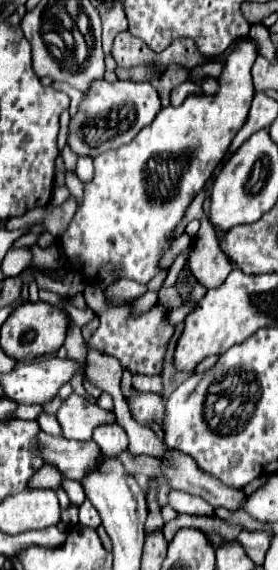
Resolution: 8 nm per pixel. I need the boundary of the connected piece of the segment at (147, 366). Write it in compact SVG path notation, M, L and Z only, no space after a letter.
M87 285L85 291L85 301L87 305L99 315L99 329L93 333L89 339L89 347L97 347L99 351L105 351L121 361L121 367L131 369L133 373L143 373L143 375L159 375L161 373L161 363L165 355L165 347L173 335L173 325L167 325L167 309L163 305L155 305L145 315L137 319L129 319L129 305L123 303L119 307L109 307L105 303L105 295L101 287L97 285Z

